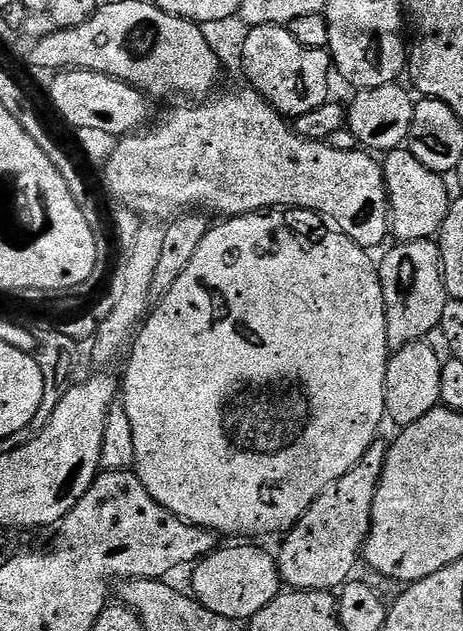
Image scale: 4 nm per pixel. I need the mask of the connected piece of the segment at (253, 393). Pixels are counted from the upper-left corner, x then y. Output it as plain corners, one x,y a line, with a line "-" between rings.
254,211
252,215
224,218
219,221
216,227
214,224
205,233
205,241
201,241
201,245
197,245
197,253
193,253
193,261
189,261
185,273
181,273
181,277
177,277
177,285
173,285
173,289
169,289
169,293
165,293
165,297
154,304
153,310
146,316
142,326
138,328
129,347
131,360
127,363
127,372
121,375
121,406
125,409
125,413
129,413
129,425
133,425
133,453
135,454
133,470
139,476
141,485
145,485
145,489
149,489
149,495
165,509
169,509
169,513
181,517
185,522
191,523
195,527
203,527
206,531
213,531
219,537
223,537
223,535
279,534
282,536
295,527
297,521
301,521
303,514
311,508
313,501
317,501
317,497
321,497
321,493
325,493
325,489
329,489
329,485
333,485
333,481
345,477
345,473
349,473
349,469
353,469
353,465
357,465
357,461
361,461
361,457
365,457
365,449
369,449
380,438
379,426
385,423
387,413
385,405
387,361
389,358
387,314
385,313
385,297
383,296
379,268
376,260
371,260
367,255
370,255
368,248
357,245
348,235
344,239
327,239
327,243
319,243
319,247
299,247
299,243
295,243
295,239
291,239
291,235
287,235
287,231
283,231
283,223
279,223
279,219
273,218
267,211

